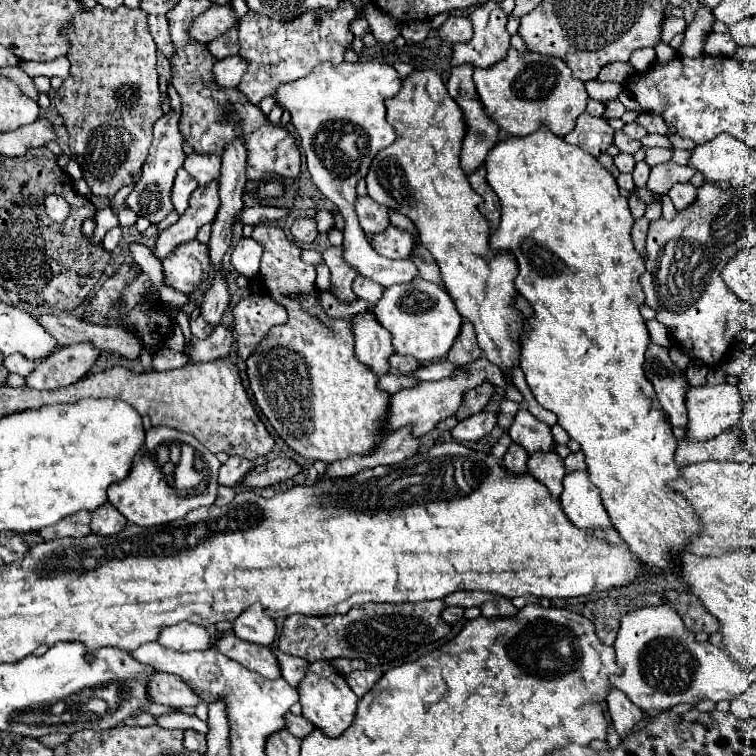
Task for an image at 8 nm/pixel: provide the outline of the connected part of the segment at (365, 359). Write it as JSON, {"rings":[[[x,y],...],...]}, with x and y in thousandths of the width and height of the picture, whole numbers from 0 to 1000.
{"rings":[[[485,407],[483,413],[464,418],[464,439],[470,444],[470,471],[499,497],[512,495],[512,474],[520,468],[520,444],[515,444],[515,437],[504,434],[504,429],[493,423],[493,413],[488,413]]]}

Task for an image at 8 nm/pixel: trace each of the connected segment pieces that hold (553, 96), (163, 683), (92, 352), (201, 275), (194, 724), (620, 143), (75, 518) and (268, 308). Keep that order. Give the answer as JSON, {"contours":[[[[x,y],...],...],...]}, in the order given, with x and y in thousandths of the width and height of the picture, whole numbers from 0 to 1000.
{"contours":[[[[676,63],[668,79],[647,90],[628,90],[626,106],[644,153],[676,180],[700,180],[713,167],[724,167],[745,183],[761,169],[761,159],[776,138],[776,119],[769,106],[758,103],[750,85],[708,69],[687,71]]],[[[208,889],[194,902],[194,910],[197,910],[200,929],[205,931],[218,931],[218,934],[231,934],[231,937],[266,931],[266,923],[258,921],[255,910],[250,910],[250,905],[239,899],[239,894]]],[[[97,455],[78,460],[33,500],[38,513],[81,513],[107,503],[126,481],[131,463],[123,455]]],[[[253,317],[245,323],[237,323],[221,344],[216,344],[218,370],[229,381],[239,386],[258,386],[266,381],[269,373],[279,368],[282,349],[276,341],[276,325]]],[[[234,942],[234,944],[221,944],[221,947],[210,947],[208,950],[208,958],[213,963],[226,963],[226,966],[261,966],[266,971],[274,968],[274,958],[266,955],[261,947],[250,947],[250,944],[242,944],[242,942]]],[[[823,172],[813,175],[812,190],[817,194],[820,201],[827,201],[835,205],[851,194],[847,187],[832,183],[823,175]]],[[[102,677],[97,683],[89,683],[86,688],[78,688],[75,693],[70,693],[70,698],[57,698],[52,706],[60,714],[70,714],[70,712],[83,712],[83,709],[115,709],[120,706],[118,698],[120,690],[120,677]]],[[[332,389],[321,394],[311,410],[311,450],[319,476],[327,476],[335,468],[335,460],[356,442],[356,434],[377,429],[382,421],[377,407],[364,397],[356,397],[351,389]]]]}

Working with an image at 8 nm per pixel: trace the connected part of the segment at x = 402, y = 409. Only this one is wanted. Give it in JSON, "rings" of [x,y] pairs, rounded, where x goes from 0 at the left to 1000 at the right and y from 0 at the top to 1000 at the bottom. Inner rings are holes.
{"rings":[[[635,474],[626,480],[615,481],[615,484],[604,484],[594,500],[586,500],[578,505],[554,505],[546,513],[536,513],[536,516],[520,521],[517,524],[517,542],[515,542],[515,553],[512,553],[512,571],[520,571],[530,563],[544,561],[549,577],[565,574],[567,569],[573,569],[578,563],[578,558],[594,553],[604,545],[604,540],[610,537],[610,529],[612,529],[615,519],[620,519],[620,513],[631,513],[642,504],[664,512],[669,517],[672,528],[685,533],[693,530],[687,516],[668,505],[665,495],[657,484],[649,481],[643,474]]]}

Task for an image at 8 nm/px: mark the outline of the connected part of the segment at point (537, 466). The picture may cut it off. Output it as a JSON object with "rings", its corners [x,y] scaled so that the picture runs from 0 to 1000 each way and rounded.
{"rings":[[[724,598],[724,601],[705,601],[697,611],[697,622],[705,624],[705,630],[710,630],[710,635],[729,651],[731,659],[739,659],[745,651],[745,630],[747,630],[747,619],[745,619],[745,608],[734,601],[734,598]]]}

